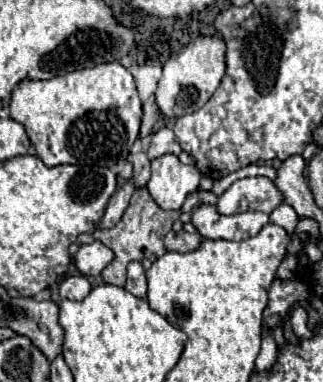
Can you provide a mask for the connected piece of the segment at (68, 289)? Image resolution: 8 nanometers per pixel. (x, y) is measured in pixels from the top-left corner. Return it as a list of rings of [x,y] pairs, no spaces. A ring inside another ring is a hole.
[[[70,275],[60,283],[60,297],[80,301],[80,299],[84,299],[88,295],[90,289],[92,287],[90,287],[90,283],[88,283],[88,279],[84,275]]]

